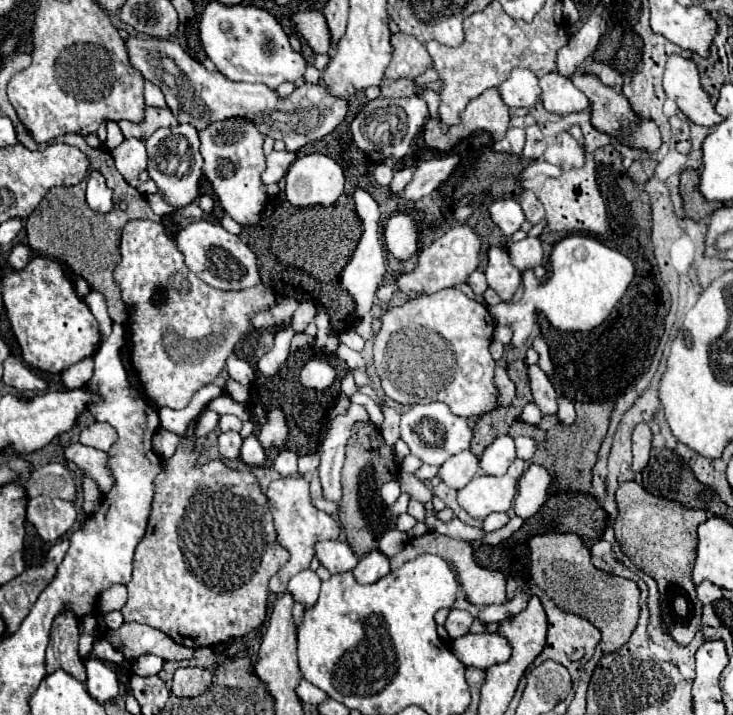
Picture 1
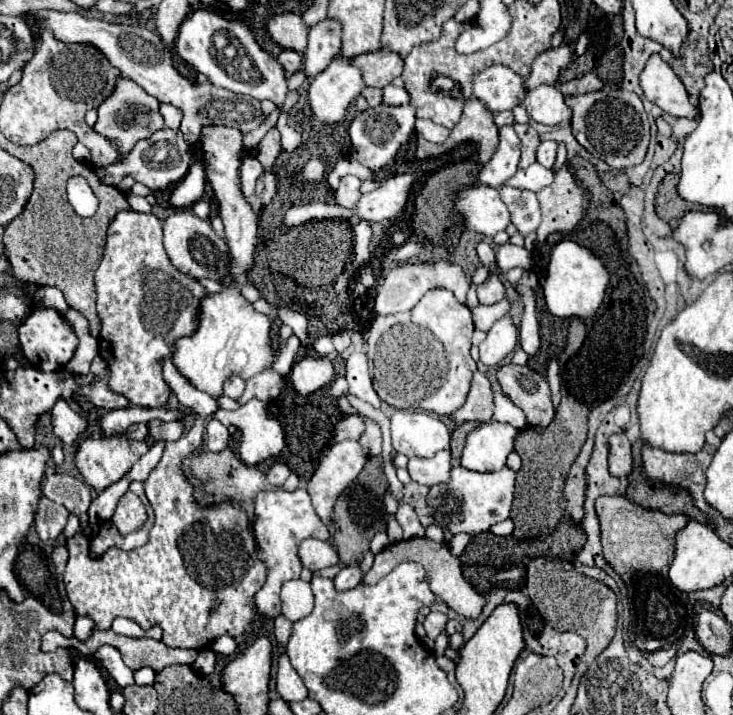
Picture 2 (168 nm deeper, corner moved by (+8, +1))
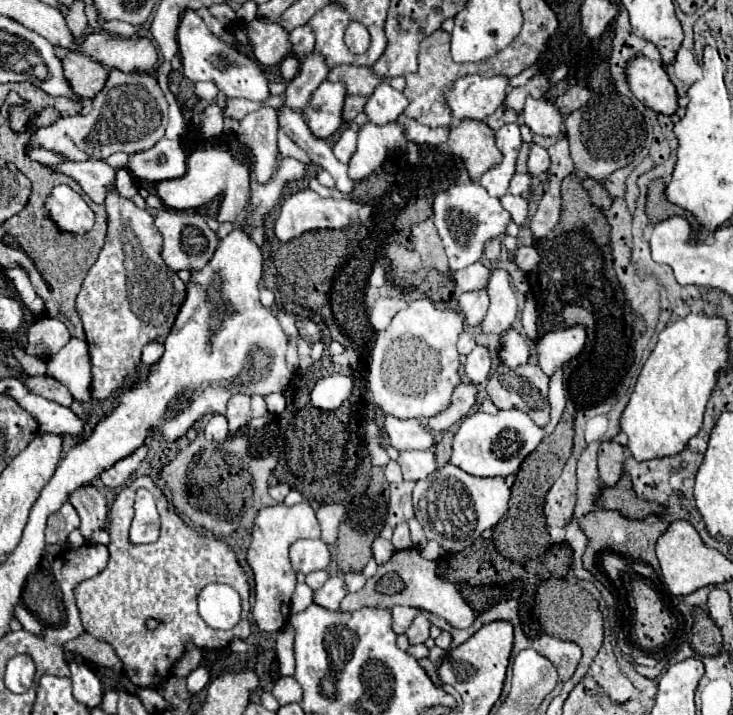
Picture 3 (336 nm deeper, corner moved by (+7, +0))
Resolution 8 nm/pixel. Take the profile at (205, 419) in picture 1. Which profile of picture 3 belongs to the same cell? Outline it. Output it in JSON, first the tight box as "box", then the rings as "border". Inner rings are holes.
{"box":[100,446,146,488],"border":[[[140,446],[134,454],[130,454],[128,458],[124,458],[120,462],[116,462],[112,468],[104,470],[102,476],[100,476],[100,480],[108,488],[118,488],[118,486],[122,486],[138,470],[138,466],[140,466],[140,462],[144,458],[146,458],[146,446]]]}

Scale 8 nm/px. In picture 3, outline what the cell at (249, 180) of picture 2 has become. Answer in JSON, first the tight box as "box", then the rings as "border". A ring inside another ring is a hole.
{"box":[158,148,248,222],"border":[[[210,148],[210,150],[196,150],[186,160],[186,174],[182,178],[164,180],[158,184],[158,196],[168,208],[174,210],[190,210],[198,208],[206,202],[210,202],[216,196],[222,196],[220,210],[216,220],[222,222],[234,222],[236,216],[244,210],[248,200],[248,166],[240,164],[230,156],[228,150],[222,148]]]}

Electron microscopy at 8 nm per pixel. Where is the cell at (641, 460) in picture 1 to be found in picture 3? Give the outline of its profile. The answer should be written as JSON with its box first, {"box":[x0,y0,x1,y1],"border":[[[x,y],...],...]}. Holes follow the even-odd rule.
{"box":[598,440,624,486],"border":[[[614,440],[602,442],[598,448],[598,472],[604,486],[614,486],[622,476],[624,462],[624,446]]]}

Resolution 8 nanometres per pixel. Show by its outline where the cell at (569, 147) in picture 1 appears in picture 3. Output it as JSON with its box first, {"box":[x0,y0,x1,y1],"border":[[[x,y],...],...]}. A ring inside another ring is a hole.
{"box":[528,144,550,176],"border":[[[532,144],[530,148],[530,154],[528,154],[528,174],[530,176],[538,176],[542,172],[546,172],[550,166],[550,156],[544,148]]]}

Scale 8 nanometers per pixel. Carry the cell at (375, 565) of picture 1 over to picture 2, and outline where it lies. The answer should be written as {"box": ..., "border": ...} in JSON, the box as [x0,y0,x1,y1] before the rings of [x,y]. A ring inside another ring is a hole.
{"box":[333,565,363,591],"border":[[[349,565],[349,567],[341,567],[341,571],[337,573],[337,577],[333,579],[335,587],[339,591],[347,591],[355,585],[359,585],[363,581],[363,571],[359,565]]]}

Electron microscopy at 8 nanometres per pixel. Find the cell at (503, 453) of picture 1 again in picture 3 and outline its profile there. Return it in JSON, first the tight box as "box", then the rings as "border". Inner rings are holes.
{"box":[450,410,548,478],"border":[[[498,410],[496,414],[474,412],[466,416],[464,422],[458,426],[454,440],[452,440],[452,458],[450,462],[472,476],[492,476],[492,478],[506,478],[516,474],[524,458],[546,438],[548,434],[544,428],[538,428],[528,414],[520,410]]]}

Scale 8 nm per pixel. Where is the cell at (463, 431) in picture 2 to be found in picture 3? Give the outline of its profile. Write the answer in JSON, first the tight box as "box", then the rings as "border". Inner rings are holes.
{"box":[434,432,452,466],"border":[[[444,432],[444,436],[436,442],[434,454],[436,454],[436,462],[440,466],[444,466],[448,462],[448,458],[452,454],[452,432]]]}

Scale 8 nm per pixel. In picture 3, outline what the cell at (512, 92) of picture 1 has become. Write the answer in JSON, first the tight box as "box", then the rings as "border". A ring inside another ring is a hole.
{"box":[444,74,508,120],"border":[[[476,74],[458,78],[452,88],[446,90],[444,100],[454,120],[484,120],[498,106],[502,106],[508,92],[508,78],[492,76],[482,78]]]}

